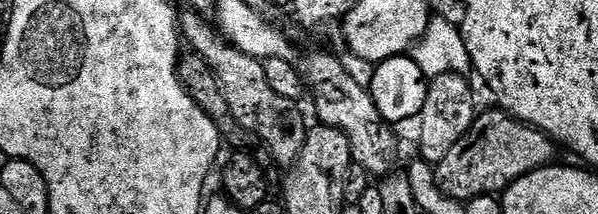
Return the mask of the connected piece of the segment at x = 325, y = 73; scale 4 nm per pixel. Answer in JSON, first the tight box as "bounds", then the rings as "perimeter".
{"bounds":[302,51,397,177],"perimeter":[[[316,51],[313,55],[308,55],[302,62],[302,74],[307,90],[310,92],[310,99],[316,102],[316,115],[321,124],[326,127],[333,127],[342,133],[346,133],[346,137],[350,141],[350,149],[352,150],[353,164],[362,166],[368,171],[369,176],[383,177],[397,166],[396,163],[396,135],[393,124],[384,120],[382,113],[378,113],[378,109],[372,100],[371,90],[362,85],[358,85],[358,81],[354,81],[354,77],[350,77],[350,73],[346,73],[343,58],[335,59],[332,55],[327,55],[324,51]]]}

